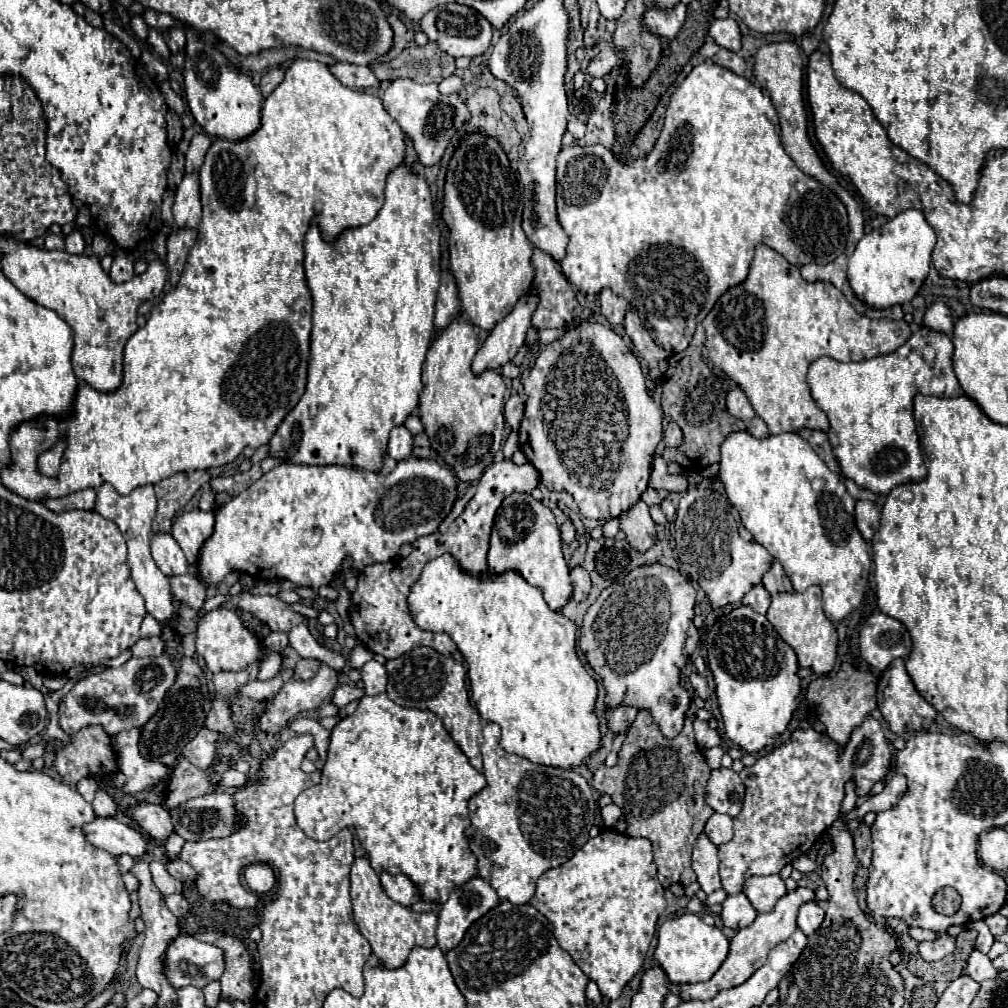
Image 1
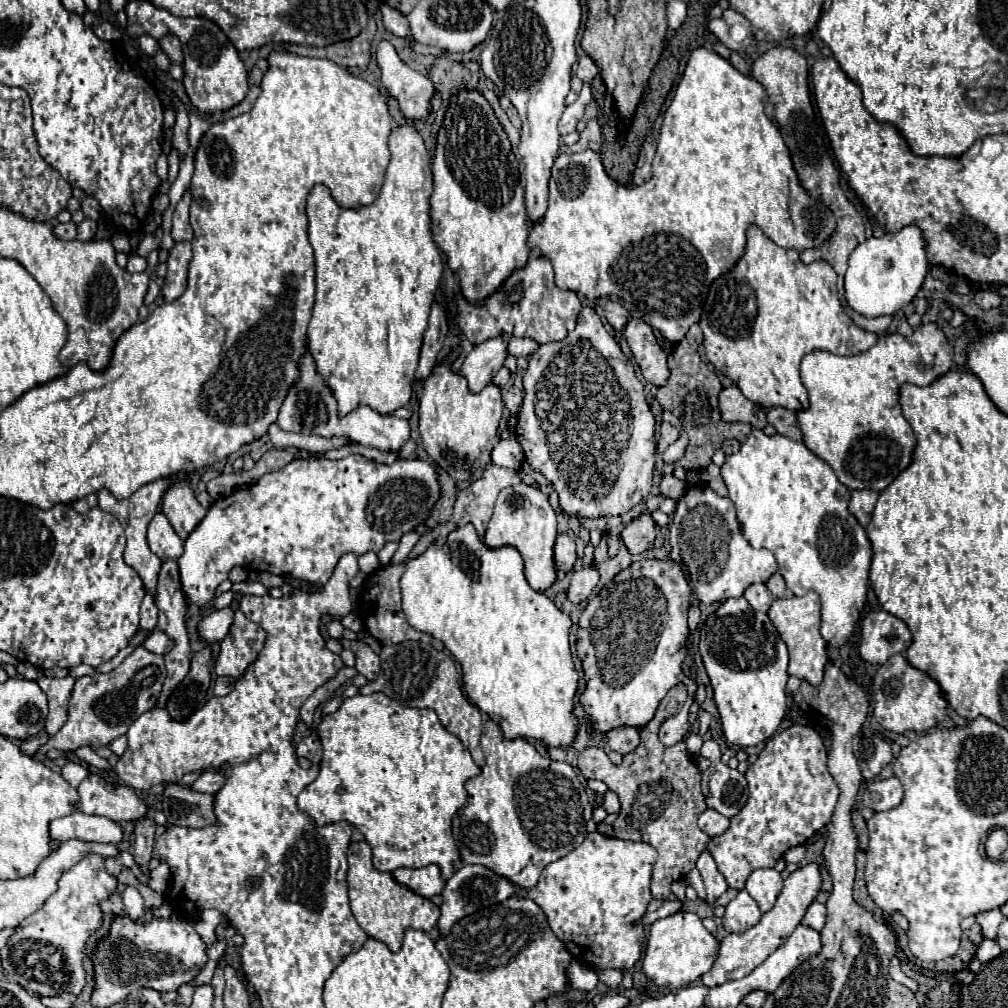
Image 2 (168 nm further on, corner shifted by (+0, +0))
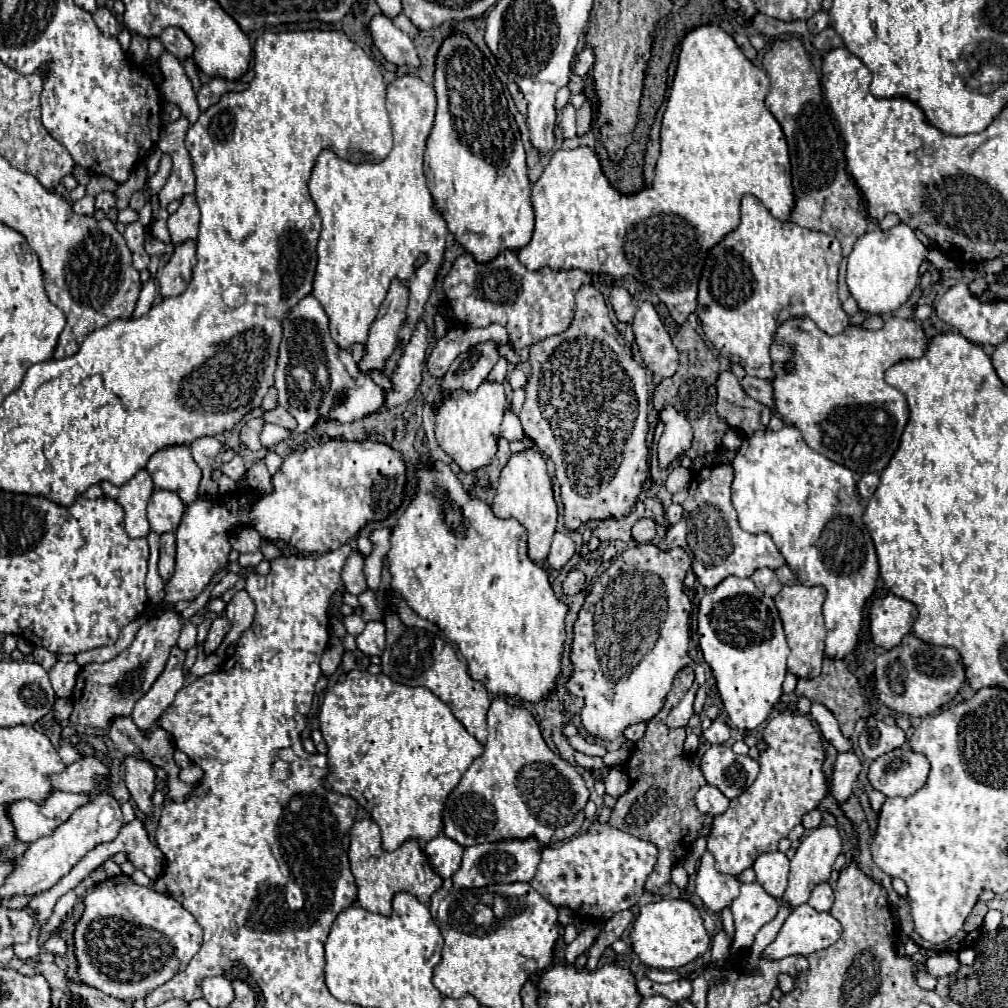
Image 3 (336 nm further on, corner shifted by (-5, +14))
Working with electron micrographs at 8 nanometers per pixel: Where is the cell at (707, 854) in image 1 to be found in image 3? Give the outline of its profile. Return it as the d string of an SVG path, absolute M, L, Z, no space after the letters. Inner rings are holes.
M706 851L696 871L696 895L702 899L706 909L712 913L720 913L722 909L730 907L732 901L738 897L738 889L738 879L732 875L718 873L714 867L712 853Z

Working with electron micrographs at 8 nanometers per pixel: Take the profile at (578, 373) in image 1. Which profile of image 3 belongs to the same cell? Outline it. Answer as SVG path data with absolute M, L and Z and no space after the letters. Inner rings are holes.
M582 285L576 293L576 315L572 325L554 337L548 337L544 341L538 341L530 347L530 365L532 365L532 377L528 379L528 389L526 389L526 401L518 413L524 433L526 437L530 437L538 451L544 453L546 457L550 457L554 461L556 467L556 483L560 485L562 491L562 503L564 503L564 527L574 531L582 525L586 525L592 519L622 519L626 515L632 513L642 483L646 479L646 469L648 469L648 447L646 447L646 435L648 435L648 383L646 383L646 371L634 361L632 351L626 347L624 339L620 337L620 333L616 331L616 327L612 325L610 317L608 317L608 307L604 303L602 293L594 287L594 285Z

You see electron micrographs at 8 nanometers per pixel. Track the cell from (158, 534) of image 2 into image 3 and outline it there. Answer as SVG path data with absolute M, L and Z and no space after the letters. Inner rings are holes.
M154 489L150 501L148 501L148 521L150 529L154 529L158 535L176 531L186 505L178 497L178 493L166 491L166 489Z

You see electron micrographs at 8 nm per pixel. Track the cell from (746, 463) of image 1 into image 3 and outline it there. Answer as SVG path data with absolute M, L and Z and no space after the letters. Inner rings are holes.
M784 425L780 431L770 431L770 429L766 429L766 431L760 431L760 433L748 437L748 439L744 439L742 447L738 449L738 453L736 453L734 461L732 461L732 467L734 467L732 505L734 505L736 513L738 513L738 523L740 523L740 527L742 527L744 531L748 531L748 533L768 533L768 535L774 539L774 543L776 543L778 551L782 553L782 557L786 559L786 565L796 573L796 577L798 577L798 581L800 581L802 585L822 585L822 587L826 587L828 599L824 601L824 621L826 621L826 631L828 631L828 635L826 635L826 649L824 649L824 655L830 657L830 659L844 659L844 657L850 655L850 653L854 651L854 647L858 645L858 633L860 633L860 629L862 629L862 611L864 611L866 601L868 601L870 595L874 593L876 579L878 579L878 557L876 557L876 549L874 549L874 543L872 543L872 539L870 539L870 533L866 531L866 527L864 527L864 523L862 523L862 515L864 515L864 509L866 509L866 499L862 499L862 497L856 493L856 483L858 483L860 475L856 475L854 471L846 469L844 465L836 465L836 463L830 461L828 457L824 457L824 455L816 453L814 449L810 449L810 447L804 443L800 431L798 431L796 427L792 427L792 425Z

